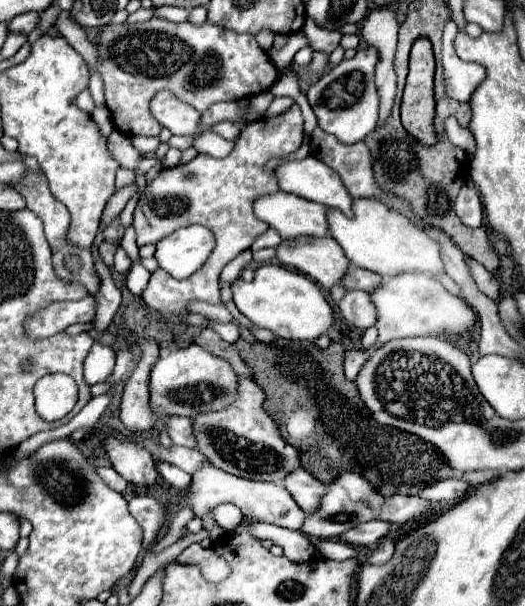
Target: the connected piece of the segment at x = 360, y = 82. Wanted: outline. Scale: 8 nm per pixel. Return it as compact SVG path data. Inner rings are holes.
M367 46L357 50L357 56L351 60L341 60L329 74L321 76L309 90L307 90L307 100L317 116L317 124L321 130L325 130L327 134L333 134L339 142L345 144L355 144L365 140L367 134L371 134L377 126L377 108L379 108L379 96L375 90L375 64L379 62L379 54L377 48Z

